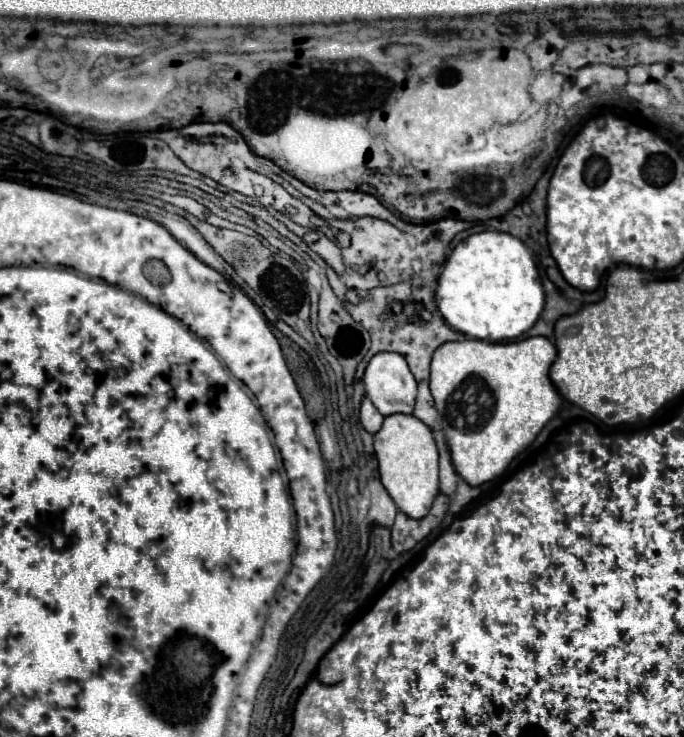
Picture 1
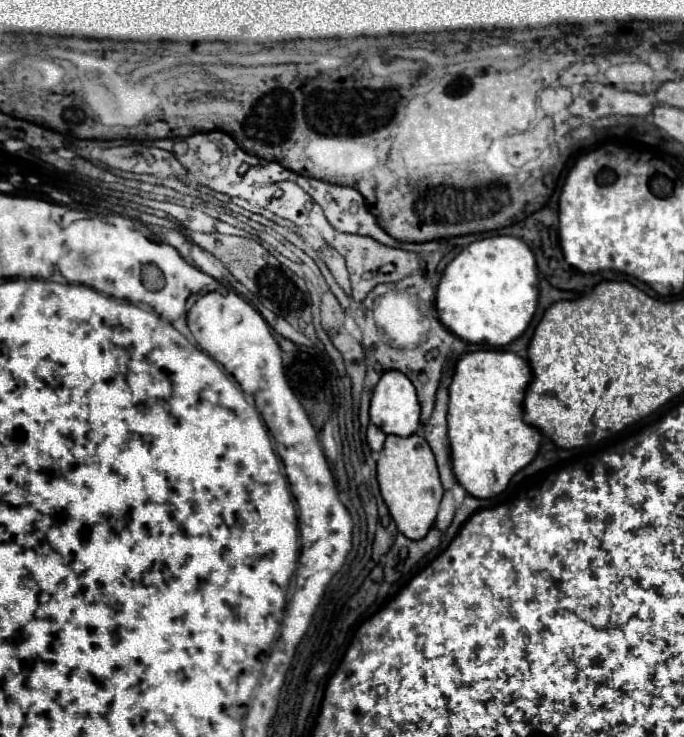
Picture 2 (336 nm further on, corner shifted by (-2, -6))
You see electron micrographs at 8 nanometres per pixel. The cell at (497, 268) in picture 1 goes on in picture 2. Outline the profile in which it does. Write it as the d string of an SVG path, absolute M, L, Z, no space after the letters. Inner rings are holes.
M489 236L471 242L445 268L436 291L441 324L463 342L507 346L529 326L537 310L539 280L531 248L515 236Z

